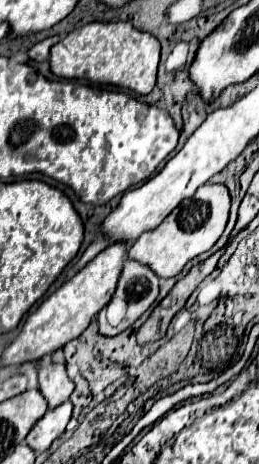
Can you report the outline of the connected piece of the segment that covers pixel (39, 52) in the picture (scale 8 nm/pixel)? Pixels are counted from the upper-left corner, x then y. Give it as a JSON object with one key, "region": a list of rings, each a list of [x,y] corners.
{"region":[[[57,35],[57,37],[49,37],[49,39],[43,39],[43,41],[35,43],[35,45],[27,51],[29,59],[33,59],[33,61],[47,61],[47,59],[49,59],[49,49],[51,49],[51,45],[55,45],[59,39],[61,39],[61,37]]]}

